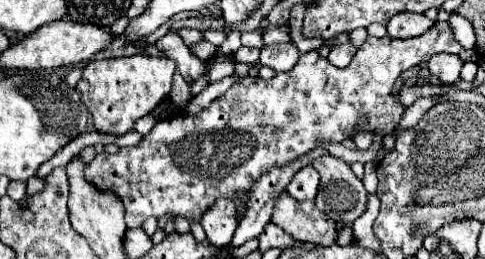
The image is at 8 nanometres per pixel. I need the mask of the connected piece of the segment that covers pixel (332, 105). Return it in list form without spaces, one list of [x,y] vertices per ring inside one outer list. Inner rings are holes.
[[[435,21],[435,25],[417,39],[391,39],[389,35],[381,39],[367,37],[367,41],[345,69],[337,69],[317,51],[309,51],[299,57],[291,71],[277,73],[269,81],[261,77],[241,79],[199,115],[177,111],[169,119],[159,121],[135,147],[121,147],[115,155],[95,155],[95,159],[85,167],[85,179],[99,191],[115,193],[123,201],[129,229],[139,229],[147,217],[159,219],[165,213],[183,215],[189,221],[201,221],[203,213],[219,197],[239,201],[239,189],[249,193],[249,187],[253,181],[257,181],[257,177],[261,177],[261,173],[265,173],[265,169],[271,169],[273,165],[285,165],[287,161],[301,157],[301,153],[313,149],[317,141],[341,143],[345,139],[353,139],[361,131],[381,131],[383,135],[393,131],[405,111],[403,105],[397,103],[391,95],[391,87],[399,75],[417,63],[429,61],[429,57],[435,53],[459,53],[461,49],[463,47],[455,41],[449,21]]]

